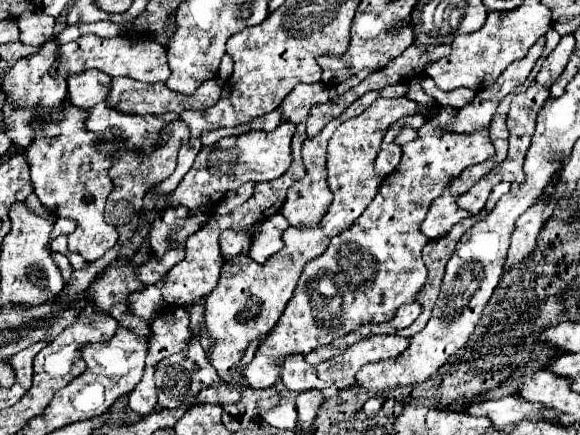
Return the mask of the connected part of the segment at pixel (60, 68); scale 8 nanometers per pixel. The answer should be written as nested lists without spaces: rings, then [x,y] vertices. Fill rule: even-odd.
[[[83,35],[77,41],[71,41],[67,45],[61,45],[57,51],[55,65],[51,69],[51,75],[69,79],[75,73],[85,73],[89,69],[97,69],[107,73],[109,77],[131,77],[141,83],[157,83],[157,81],[167,81],[169,77],[169,67],[167,67],[167,55],[165,47],[159,45],[153,39],[143,39],[143,41],[129,41],[127,37],[113,37],[113,39],[101,39],[93,35]]]

